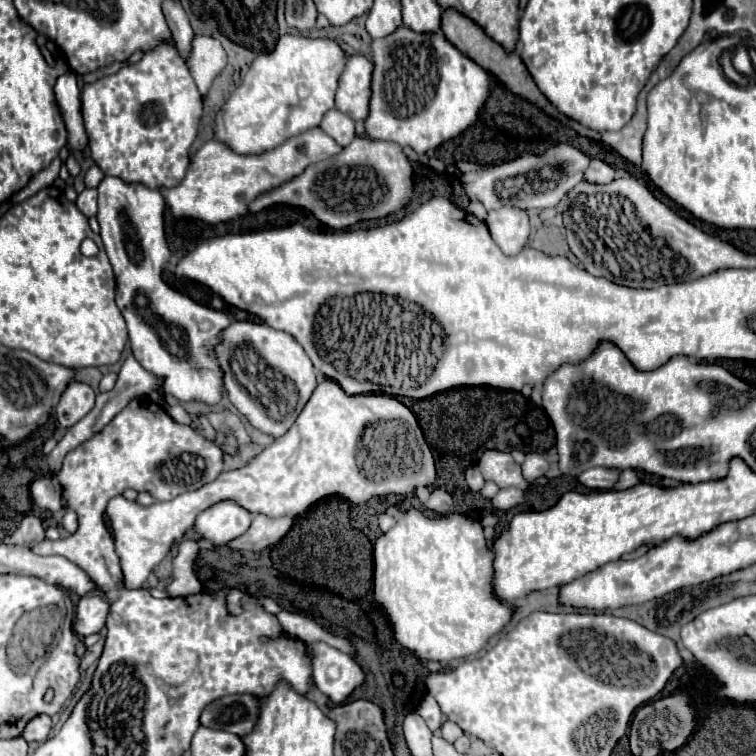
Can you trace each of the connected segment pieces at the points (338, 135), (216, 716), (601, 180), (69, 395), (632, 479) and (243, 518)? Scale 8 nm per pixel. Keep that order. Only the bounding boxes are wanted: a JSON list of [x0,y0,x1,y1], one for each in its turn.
[[319,110,355,146],[201,694,261,736],[585,158,615,184],[55,380,95,430],[615,470,639,490],[195,500,253,544]]

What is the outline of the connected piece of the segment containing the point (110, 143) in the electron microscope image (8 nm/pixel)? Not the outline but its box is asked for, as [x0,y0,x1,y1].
[81,44,201,190]

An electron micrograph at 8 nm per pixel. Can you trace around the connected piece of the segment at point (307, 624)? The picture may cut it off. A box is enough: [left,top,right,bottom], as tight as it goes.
[277,612,355,656]

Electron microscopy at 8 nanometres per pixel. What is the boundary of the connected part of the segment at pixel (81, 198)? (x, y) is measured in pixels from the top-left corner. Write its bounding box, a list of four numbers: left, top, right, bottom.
[75,188,97,216]

